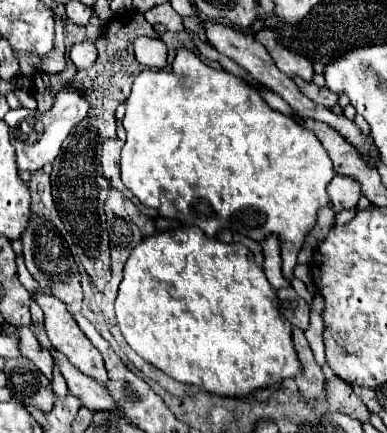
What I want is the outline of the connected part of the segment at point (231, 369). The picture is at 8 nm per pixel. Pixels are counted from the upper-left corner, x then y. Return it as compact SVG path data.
M178 227L178 229L158 231L158 233L150 235L150 237L144 237L132 249L132 253L130 253L130 257L126 261L124 279L120 283L120 291L118 291L118 297L116 297L116 317L118 317L118 325L122 329L122 335L124 335L126 343L142 359L146 359L150 365L164 371L166 375L170 375L176 381L196 385L196 387L202 387L202 383L204 383L204 389L210 391L210 393L216 393L216 395L234 397L234 395L250 395L256 389L264 389L264 387L274 387L276 389L276 387L282 385L282 381L286 377L296 377L298 371L300 371L300 361L298 361L294 345L292 345L292 325L278 311L276 291L268 283L264 271L256 265L254 253L242 243L222 243L222 241L218 241L214 237L208 237L198 227Z

